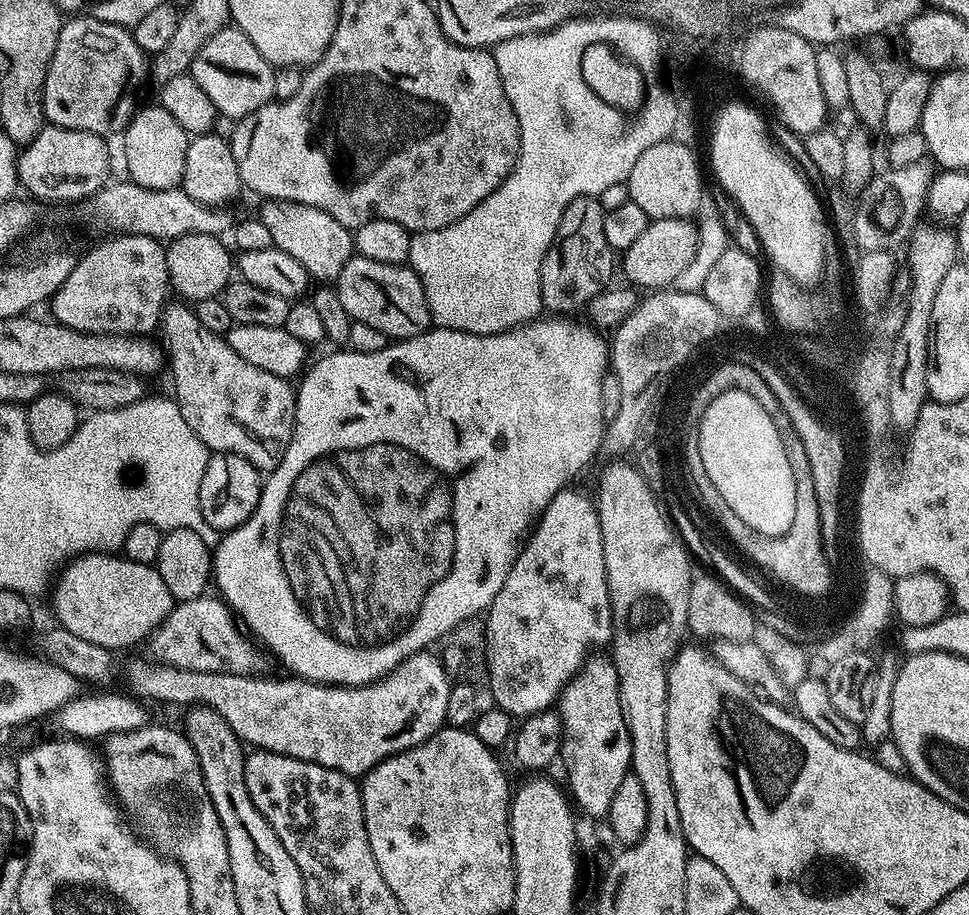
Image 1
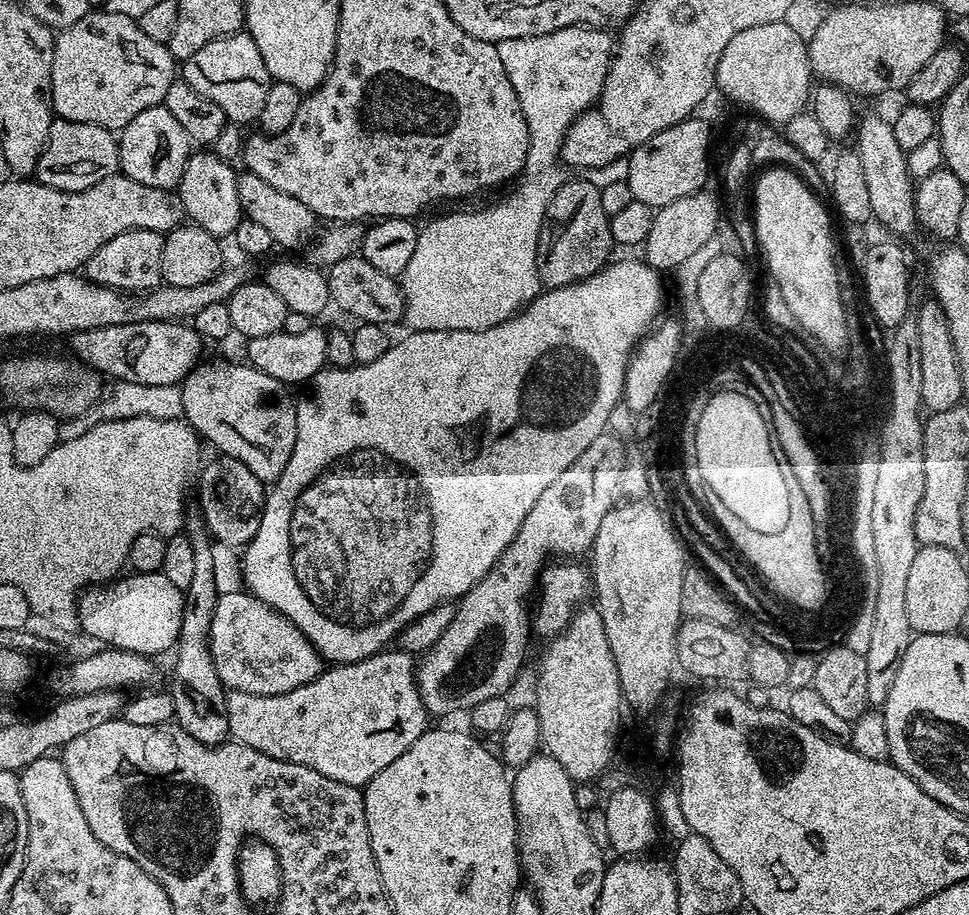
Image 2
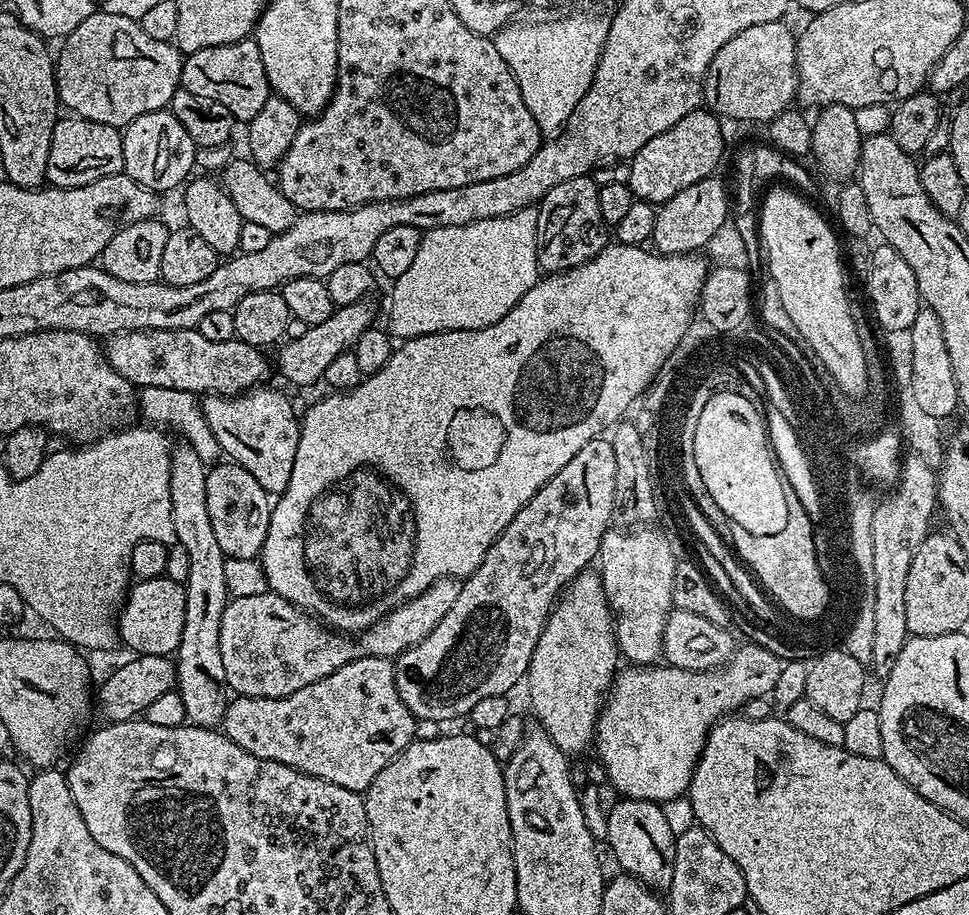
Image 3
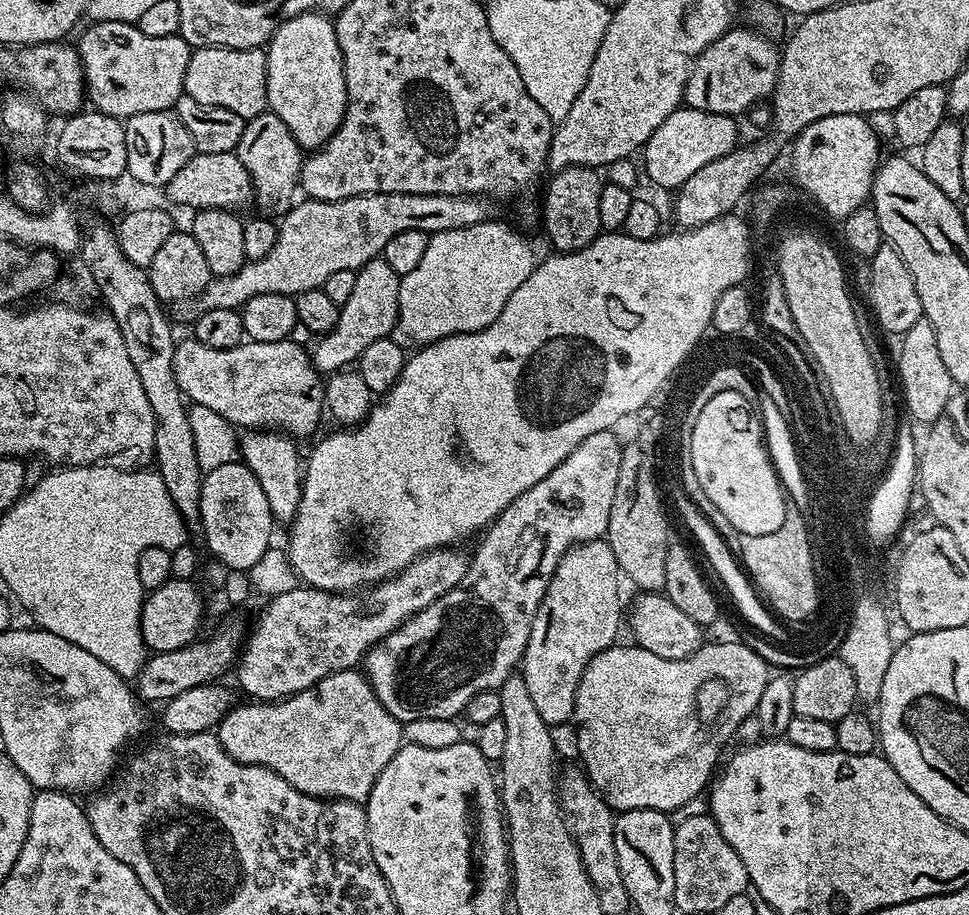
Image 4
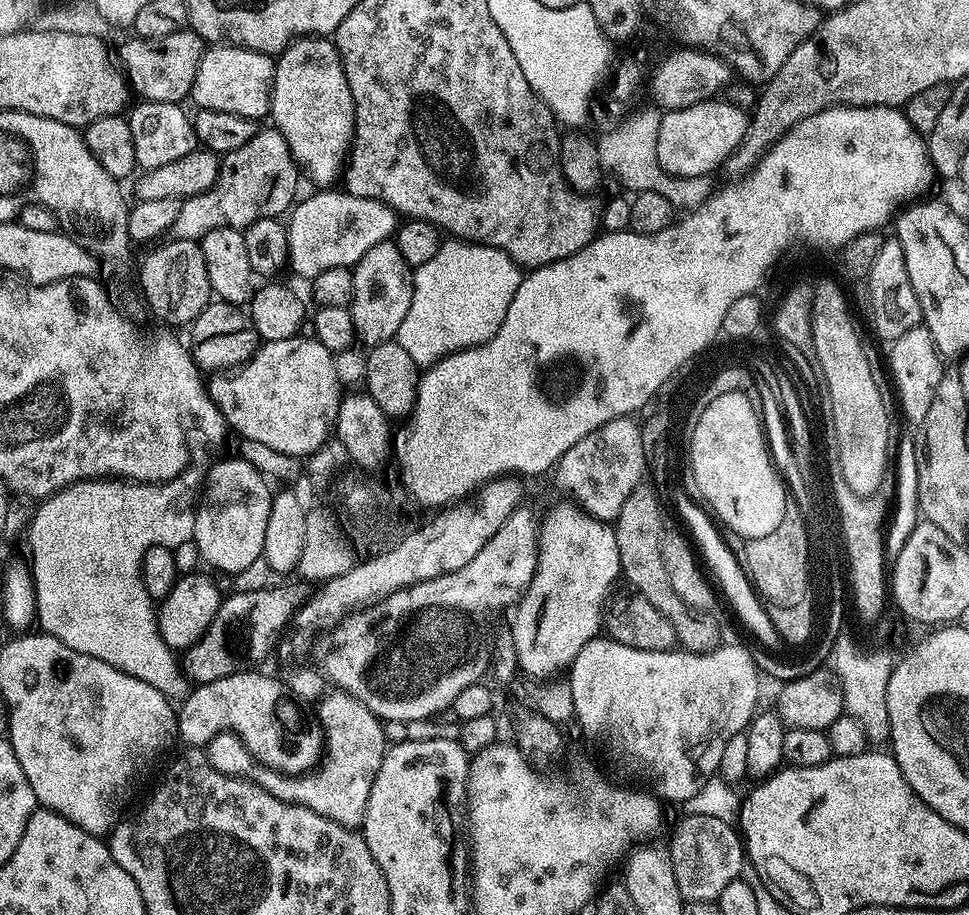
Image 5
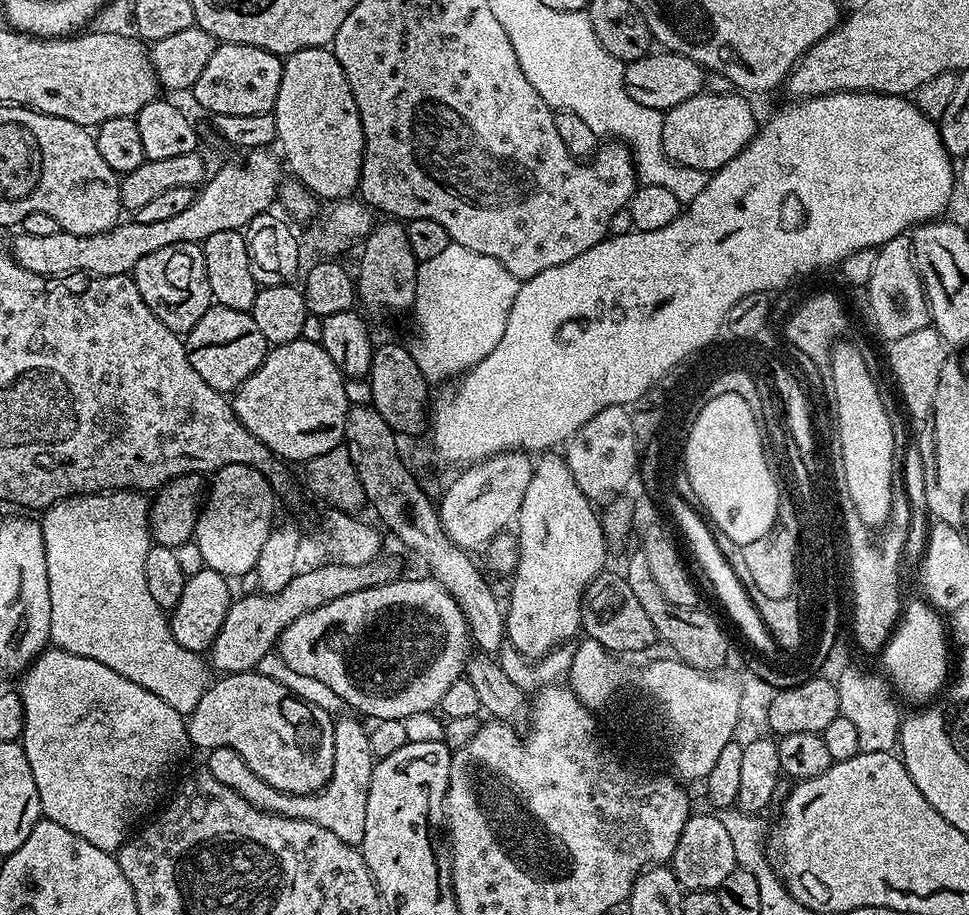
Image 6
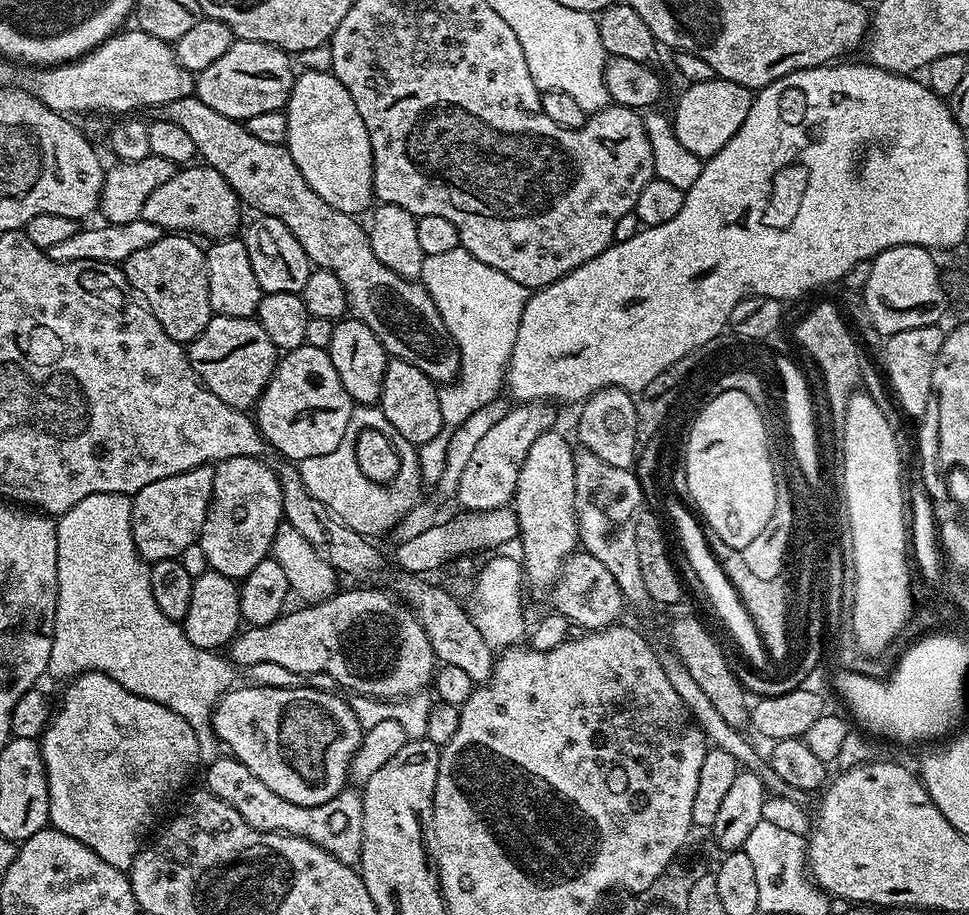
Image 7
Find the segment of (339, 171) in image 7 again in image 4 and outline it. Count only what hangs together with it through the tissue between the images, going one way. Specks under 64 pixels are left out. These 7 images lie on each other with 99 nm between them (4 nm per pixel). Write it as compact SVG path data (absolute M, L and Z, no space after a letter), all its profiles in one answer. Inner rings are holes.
M317 11L303 12L276 27L276 32L266 45L268 53L268 77L266 78L266 94L268 108L290 129L290 134L298 142L302 150L321 148L338 130L342 118L346 114L348 95L346 94L346 74L342 62L342 50L338 46L335 23L327 15Z

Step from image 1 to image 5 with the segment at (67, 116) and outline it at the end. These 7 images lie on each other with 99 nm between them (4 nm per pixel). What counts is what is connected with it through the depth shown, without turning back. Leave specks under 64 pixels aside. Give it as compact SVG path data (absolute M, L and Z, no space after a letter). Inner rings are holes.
M185 30L178 34L169 34L167 38L142 40L131 38L120 48L118 64L130 85L131 91L140 95L141 101L170 102L180 104L192 94L194 74L206 51L206 42L196 32Z

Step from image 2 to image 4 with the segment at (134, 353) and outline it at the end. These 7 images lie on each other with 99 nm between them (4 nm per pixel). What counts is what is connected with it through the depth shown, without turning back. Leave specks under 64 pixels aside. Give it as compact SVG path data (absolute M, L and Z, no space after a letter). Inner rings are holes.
M189 338L189 340L180 340L179 343L177 343L176 346L176 353L174 354L174 378L178 382L178 386L181 390L184 391L185 397L189 401L191 401L192 404L201 404L202 406L206 406L209 410L214 410L215 414L221 415L222 418L229 421L229 423L233 426L235 426L237 429L240 430L279 430L293 438L301 438L300 436L308 436L311 434L312 431L315 430L316 427L320 424L320 415L324 416L326 412L325 407L325 398L324 398L324 387L325 387L325 381L322 379L321 373L317 371L315 365L312 362L311 355L307 351L303 352L302 349L299 348L298 345L295 344L295 339L289 338L286 340L283 340L282 342L254 342L253 340L248 340L245 343L239 344L238 346L234 346L233 348L215 348L214 346L206 346L204 343L202 343L201 340L195 339L195 338Z

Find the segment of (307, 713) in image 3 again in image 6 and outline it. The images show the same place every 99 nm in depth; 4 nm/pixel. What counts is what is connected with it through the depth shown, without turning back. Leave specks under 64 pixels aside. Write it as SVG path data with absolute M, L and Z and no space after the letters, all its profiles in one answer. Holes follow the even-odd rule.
M336 720L334 730L334 770L332 776L326 782L326 786L320 792L310 794L290 794L270 786L270 782L262 782L250 766L234 750L229 748L213 748L207 753L208 764L206 771L218 782L230 786L250 806L261 808L264 812L273 812L275 816L286 818L298 818L306 822L314 822L318 826L326 826L330 834L342 838L342 842L353 846L360 846L364 843L366 834L366 798L370 790L370 778L374 767L374 755L372 756L372 740L368 732L356 720Z

